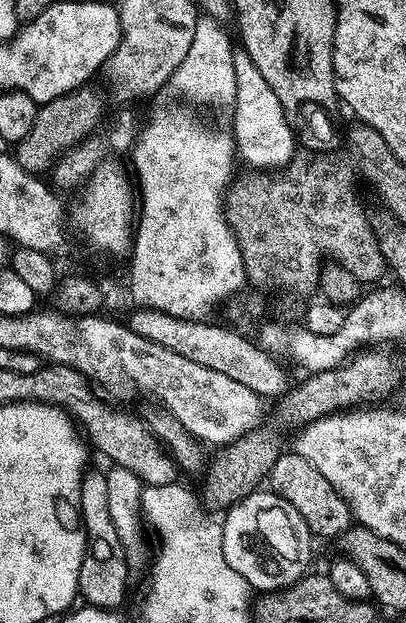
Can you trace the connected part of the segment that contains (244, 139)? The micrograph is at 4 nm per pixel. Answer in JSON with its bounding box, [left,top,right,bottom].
[231,47,297,170]

